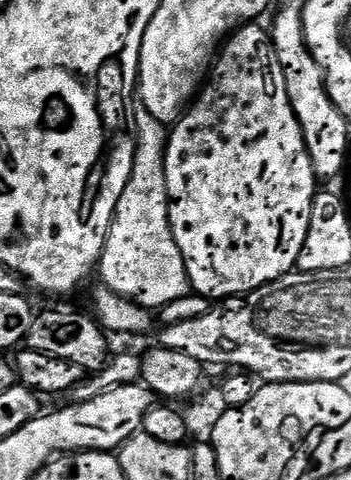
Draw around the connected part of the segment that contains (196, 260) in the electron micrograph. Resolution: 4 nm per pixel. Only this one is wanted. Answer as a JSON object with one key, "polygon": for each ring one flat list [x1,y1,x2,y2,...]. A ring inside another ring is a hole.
{"polygon":[[246,23,236,30,220,46,211,72,198,92,195,100,188,106,187,112,168,134,165,147,166,191,169,193,170,229,174,241,178,244,186,264,187,275,192,292,198,297,207,297,210,302,221,303,226,299,237,299,246,293,254,293,259,287,277,281,285,274,294,272,299,251,303,251,303,243,307,239,307,231,311,223,311,207,319,192,319,178,313,169,311,155,305,146,303,131,299,127,299,119,295,119,295,111,291,107,291,99,287,99,287,83,283,79,283,67,279,67,279,59,275,55,273,38,268,32,260,29,260,24]]}

